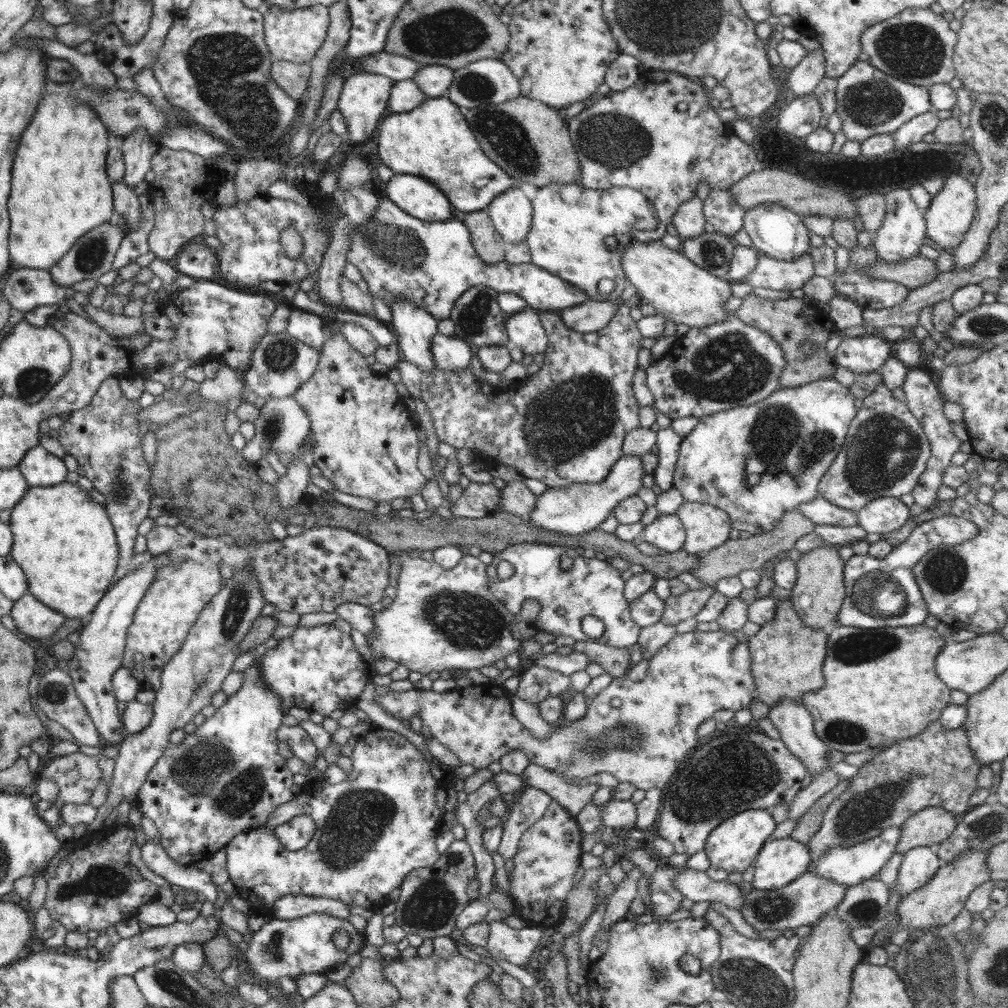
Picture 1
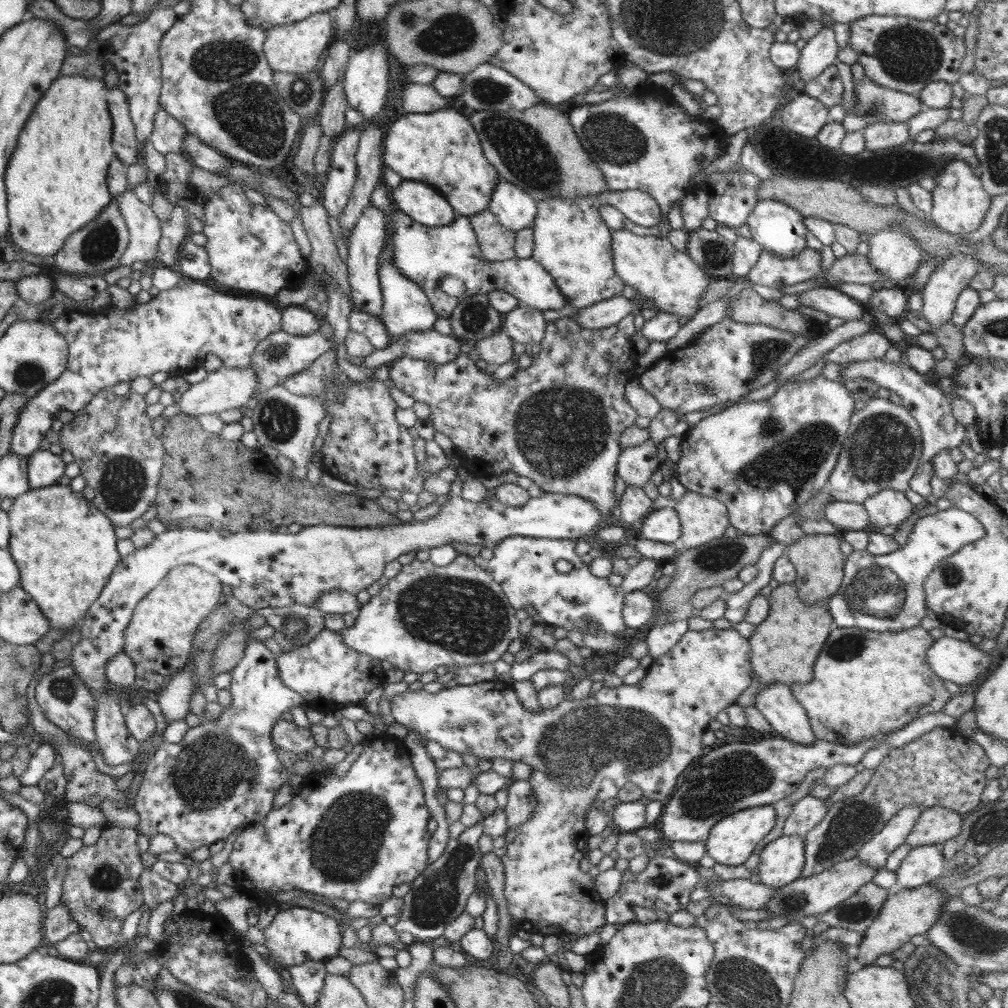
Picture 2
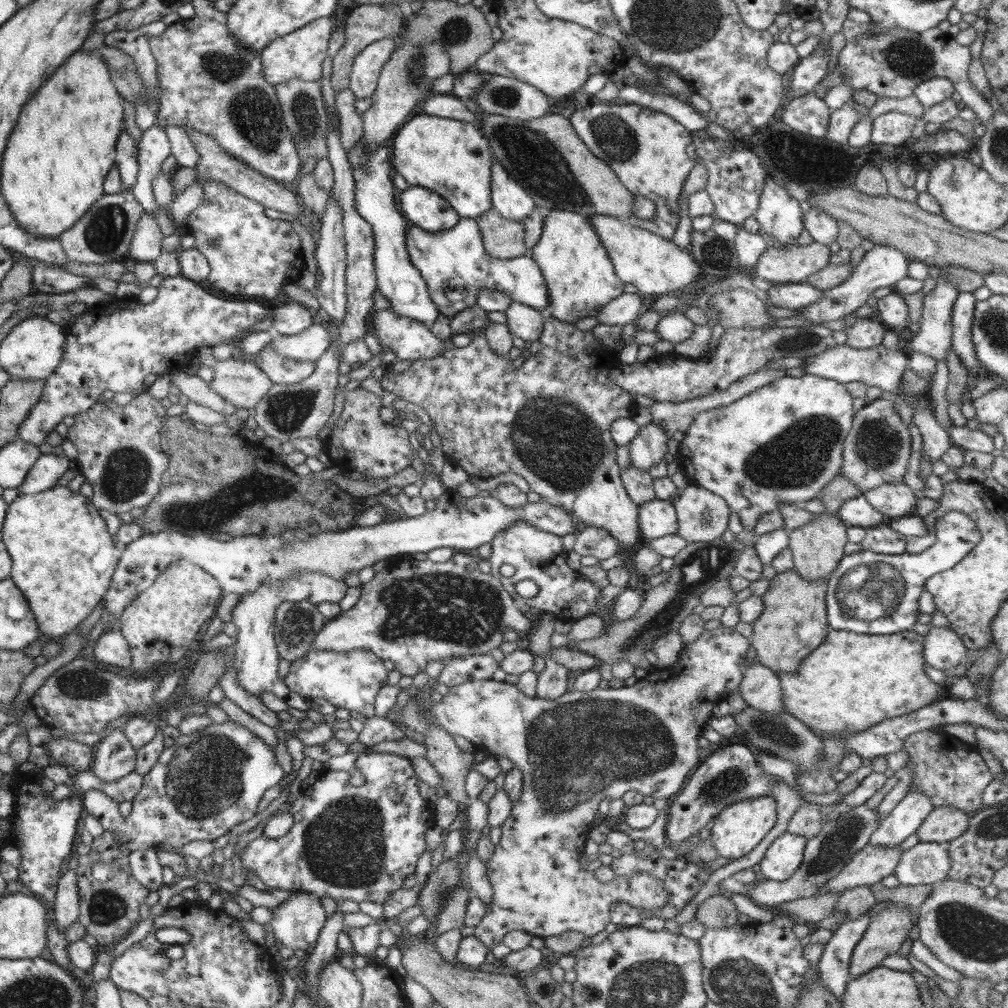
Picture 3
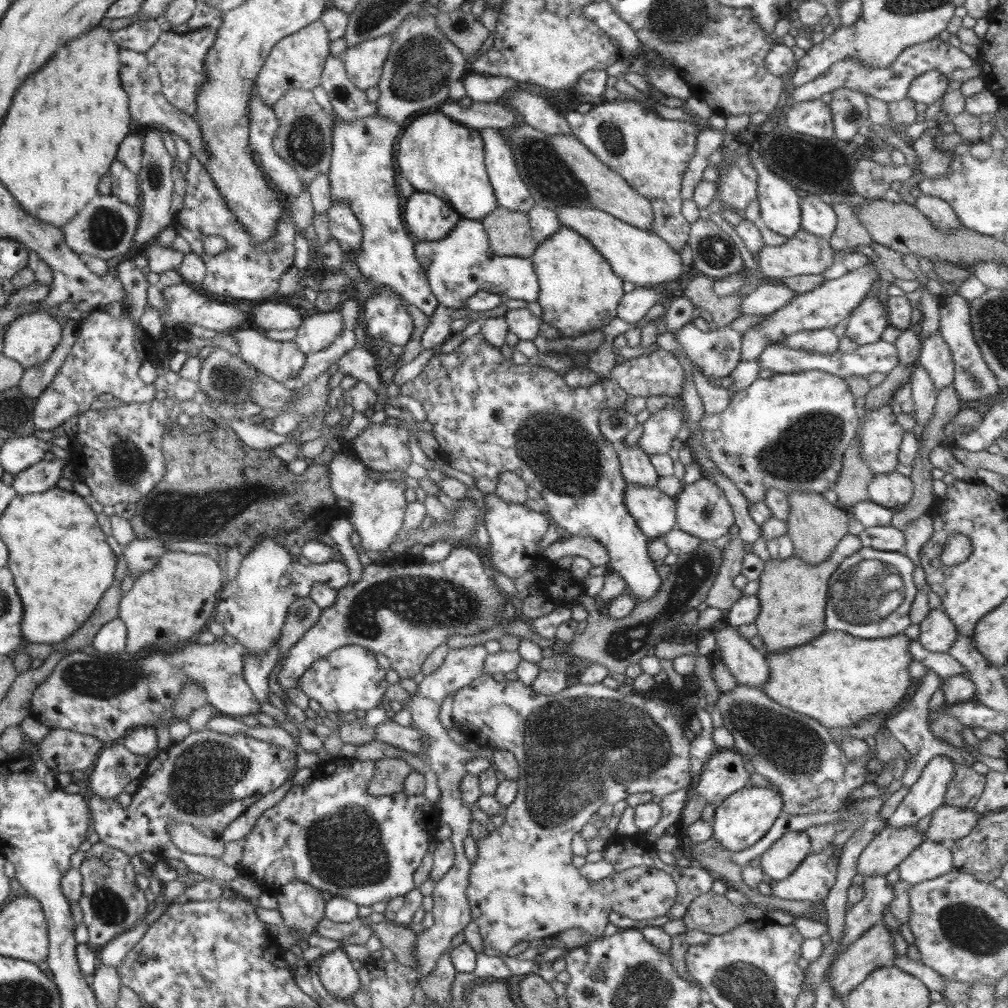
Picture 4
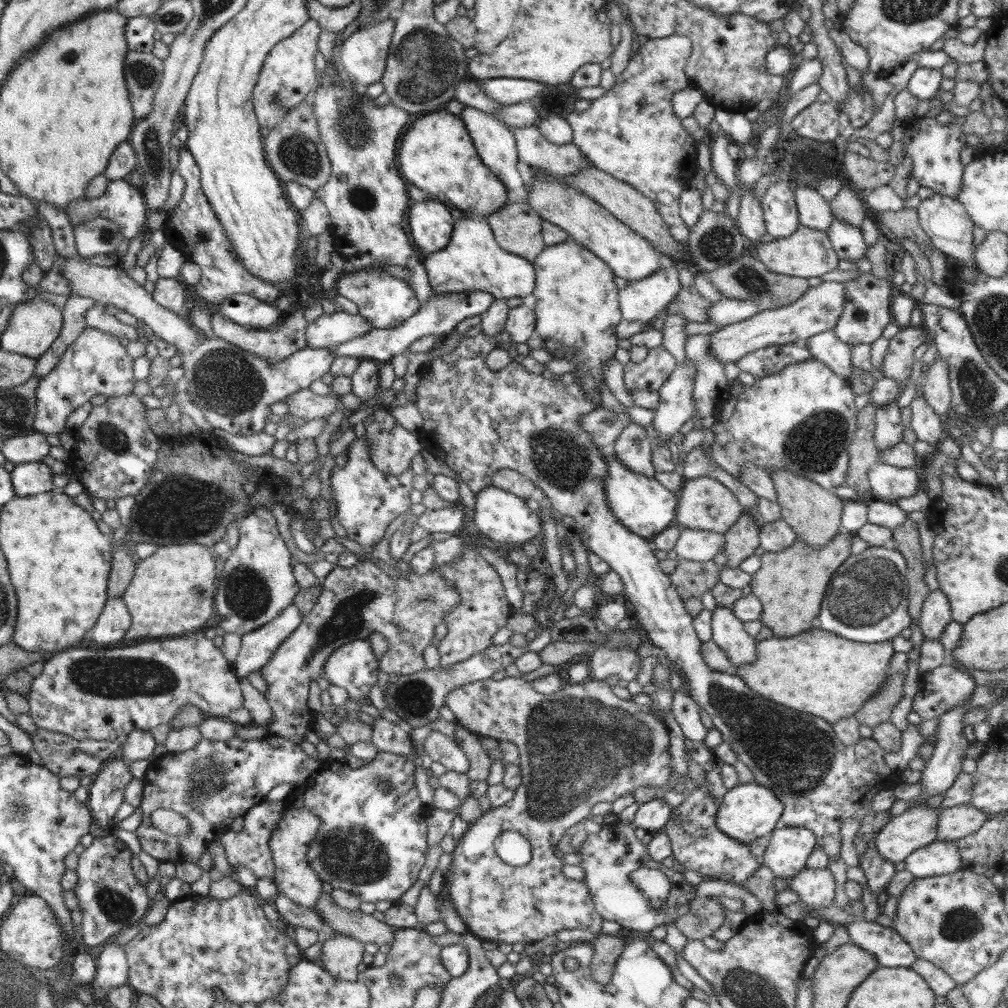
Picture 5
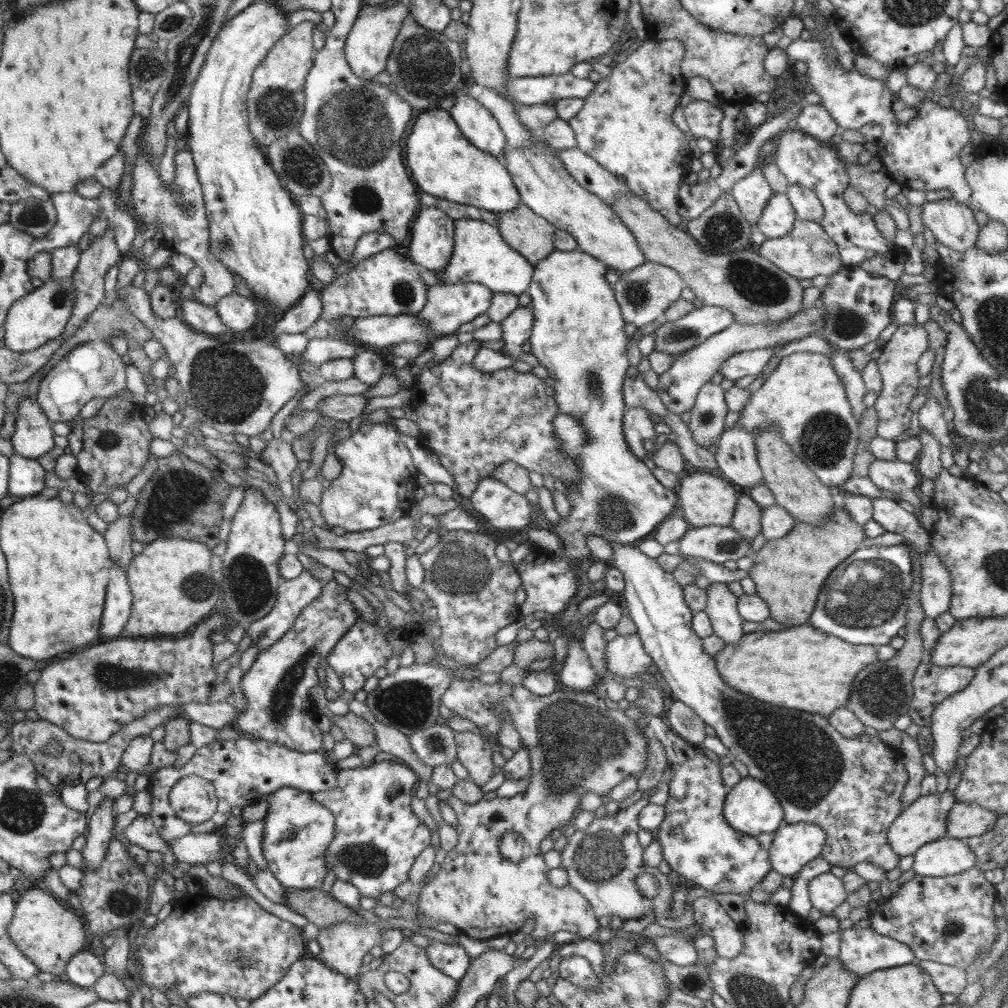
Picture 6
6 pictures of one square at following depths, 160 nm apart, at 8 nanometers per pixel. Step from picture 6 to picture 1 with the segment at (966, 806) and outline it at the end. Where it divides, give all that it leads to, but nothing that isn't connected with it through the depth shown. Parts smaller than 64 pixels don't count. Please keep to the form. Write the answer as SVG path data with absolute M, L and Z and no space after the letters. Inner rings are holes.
M926 807L905 820L896 852L904 854L911 848L935 848L946 840L959 821L959 816L942 807Z

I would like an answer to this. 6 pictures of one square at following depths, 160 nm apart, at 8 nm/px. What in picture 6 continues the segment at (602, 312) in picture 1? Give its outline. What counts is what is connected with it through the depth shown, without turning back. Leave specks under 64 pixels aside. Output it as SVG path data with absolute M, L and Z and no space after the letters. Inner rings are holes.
M646 261L631 271L620 273L613 291L623 319L634 326L642 327L650 322L662 320L666 310L681 297L683 288L682 277L673 268Z

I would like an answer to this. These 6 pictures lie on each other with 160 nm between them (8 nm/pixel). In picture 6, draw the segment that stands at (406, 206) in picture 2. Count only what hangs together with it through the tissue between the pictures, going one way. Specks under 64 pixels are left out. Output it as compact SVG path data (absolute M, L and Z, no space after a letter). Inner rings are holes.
M420 207L404 249L416 266L442 275L452 258L455 220L437 207Z

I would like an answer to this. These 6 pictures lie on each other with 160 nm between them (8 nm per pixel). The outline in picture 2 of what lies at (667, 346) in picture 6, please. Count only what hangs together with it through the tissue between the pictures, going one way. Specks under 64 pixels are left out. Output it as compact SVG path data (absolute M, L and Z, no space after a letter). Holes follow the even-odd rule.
M831 286L816 287L797 295L804 306L822 310L830 316L842 318L845 322L860 320L867 313L866 306Z

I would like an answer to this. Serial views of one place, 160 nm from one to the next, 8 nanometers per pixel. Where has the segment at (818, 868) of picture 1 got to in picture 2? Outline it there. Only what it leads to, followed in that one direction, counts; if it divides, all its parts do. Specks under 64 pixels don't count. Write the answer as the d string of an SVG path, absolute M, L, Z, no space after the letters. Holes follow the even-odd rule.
M908 805L902 807L888 822L880 832L876 833L857 852L857 859L860 859L870 868L879 870L884 868L886 858L900 844L906 842L907 836L914 828L917 818L920 816L922 808L918 805Z

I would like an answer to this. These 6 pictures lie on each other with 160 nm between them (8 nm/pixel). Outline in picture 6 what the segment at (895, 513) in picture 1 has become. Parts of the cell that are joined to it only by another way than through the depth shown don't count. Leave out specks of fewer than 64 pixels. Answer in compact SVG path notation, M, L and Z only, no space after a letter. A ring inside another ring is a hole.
M874 459L869 466L868 478L879 489L894 493L901 500L906 500L916 510L915 515L922 524L922 507L919 486L920 478L912 463L901 460Z

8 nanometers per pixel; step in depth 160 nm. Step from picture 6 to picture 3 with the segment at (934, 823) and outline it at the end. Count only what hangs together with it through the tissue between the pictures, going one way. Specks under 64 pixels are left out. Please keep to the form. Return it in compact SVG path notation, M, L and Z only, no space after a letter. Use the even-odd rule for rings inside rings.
M866 844L849 863L827 882L820 891L838 895L844 889L878 884L886 876L893 874L901 857L901 847L879 847Z

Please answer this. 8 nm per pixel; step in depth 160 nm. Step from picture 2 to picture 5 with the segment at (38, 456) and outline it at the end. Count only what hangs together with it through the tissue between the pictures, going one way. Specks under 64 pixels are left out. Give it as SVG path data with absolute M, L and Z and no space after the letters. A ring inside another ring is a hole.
M43 461L17 464L11 471L16 496L38 495L54 490L53 473Z

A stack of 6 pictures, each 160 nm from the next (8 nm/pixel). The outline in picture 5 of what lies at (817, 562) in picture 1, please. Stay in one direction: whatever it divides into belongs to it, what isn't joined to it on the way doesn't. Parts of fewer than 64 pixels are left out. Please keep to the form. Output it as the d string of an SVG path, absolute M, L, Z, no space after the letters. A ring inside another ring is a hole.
M778 469L772 471L770 475L777 492L777 502L781 509L782 520L794 530L796 539L802 540L810 548L818 550L836 538L836 534L847 533L842 527L844 500L837 497L836 494L828 492L817 482L805 476L792 474L789 470Z

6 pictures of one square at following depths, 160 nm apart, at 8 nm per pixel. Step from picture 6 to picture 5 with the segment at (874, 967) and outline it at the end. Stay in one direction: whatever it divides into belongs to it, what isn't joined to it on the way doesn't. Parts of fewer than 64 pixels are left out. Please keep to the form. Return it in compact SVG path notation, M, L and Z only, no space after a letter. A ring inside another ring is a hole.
M861 919L847 926L849 942L876 957L880 967L911 967L917 959L911 946L890 927Z

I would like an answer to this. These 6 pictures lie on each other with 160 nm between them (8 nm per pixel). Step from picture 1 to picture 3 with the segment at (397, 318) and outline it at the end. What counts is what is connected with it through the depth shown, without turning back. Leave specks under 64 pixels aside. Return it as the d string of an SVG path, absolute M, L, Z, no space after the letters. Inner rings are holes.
M357 140L347 152L348 161L354 171L355 209L369 222L374 237L374 266L377 288L390 303L390 310L398 316L412 318L426 326L441 318L434 301L429 295L426 281L410 260L405 243L410 222L398 207L397 190L393 184L393 168L388 148L382 143L373 151L365 151L365 142Z

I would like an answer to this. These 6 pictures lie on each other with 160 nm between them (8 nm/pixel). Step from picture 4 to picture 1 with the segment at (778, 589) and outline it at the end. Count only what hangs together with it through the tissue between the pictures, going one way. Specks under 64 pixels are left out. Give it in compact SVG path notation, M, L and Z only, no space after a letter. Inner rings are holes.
M790 598L780 601L773 619L749 637L747 647L752 660L755 696L769 708L782 699L800 703L805 692L824 686L823 663L826 659L827 634L822 629L805 625L793 609Z

